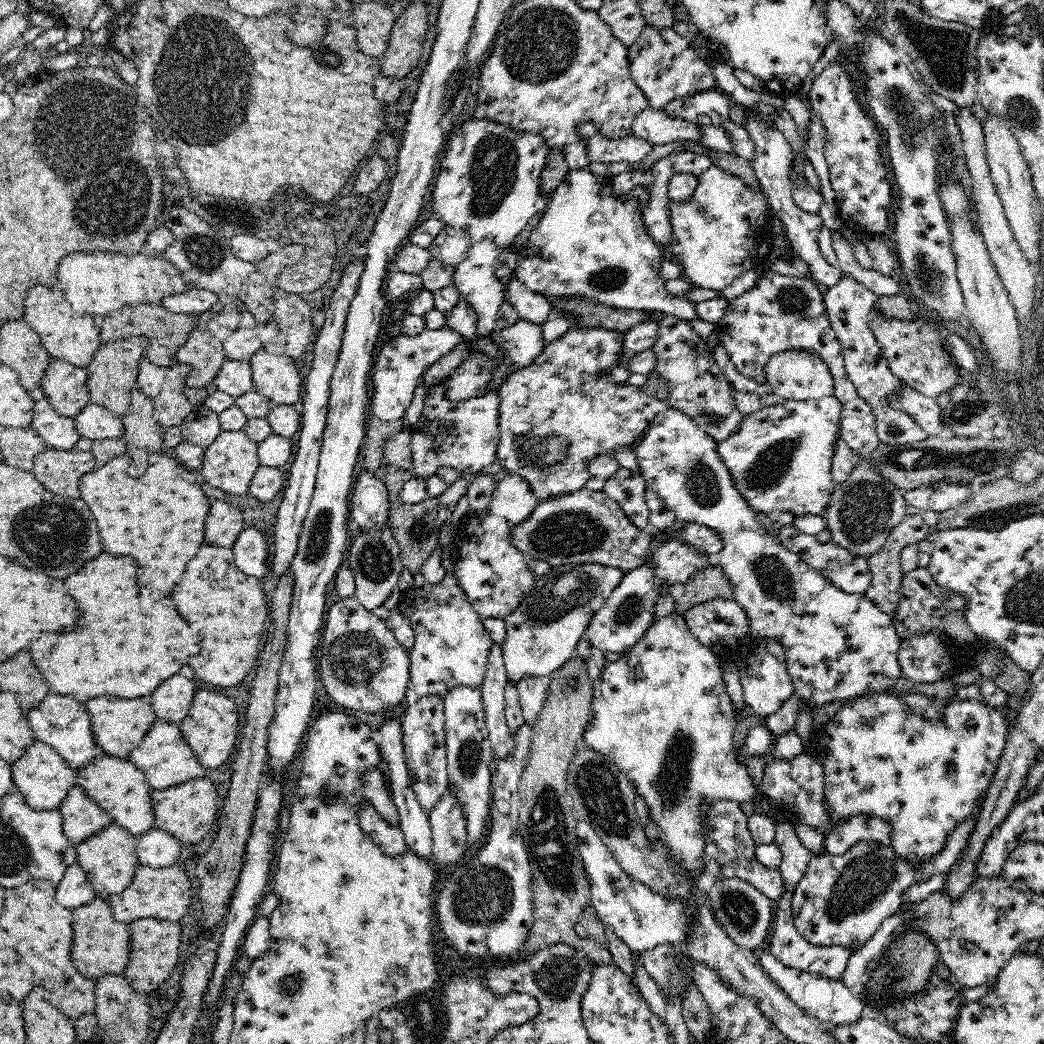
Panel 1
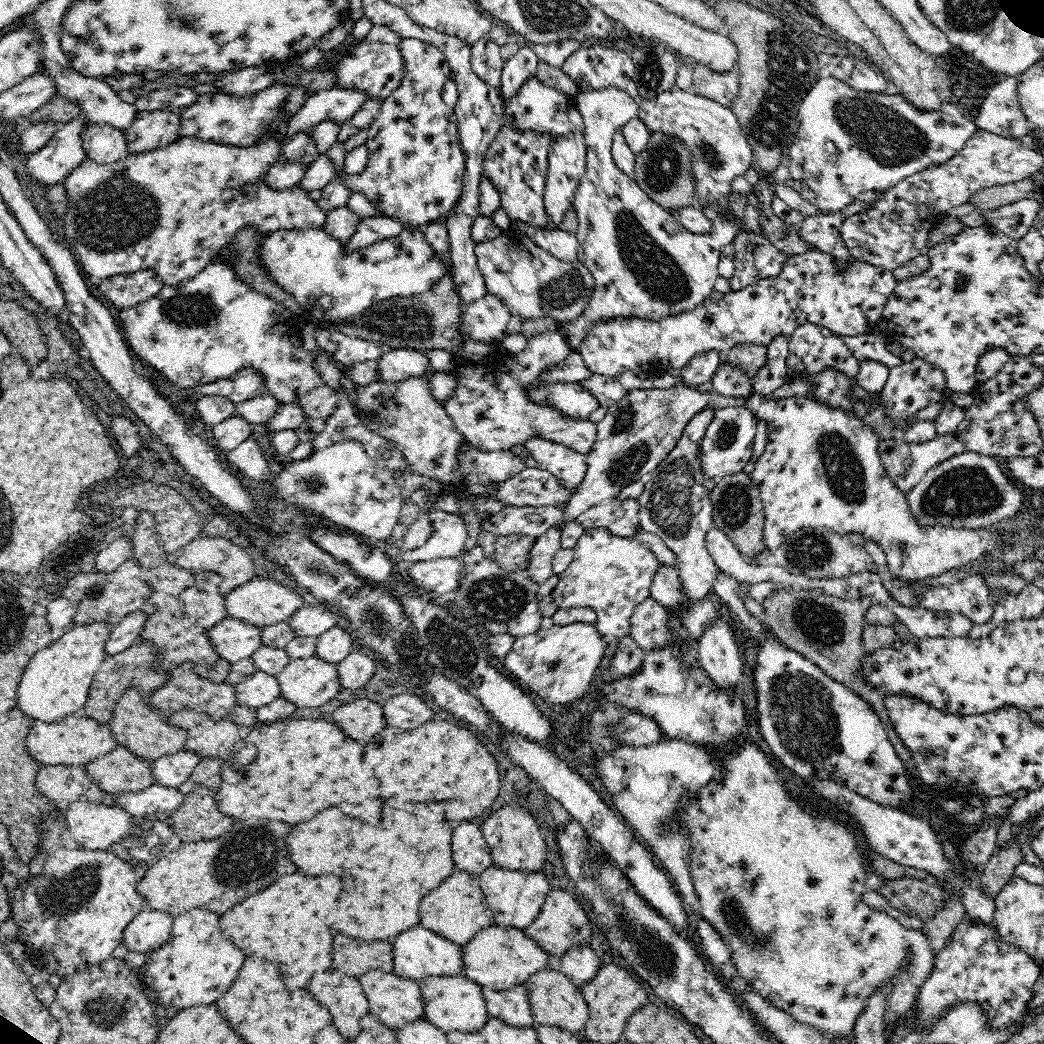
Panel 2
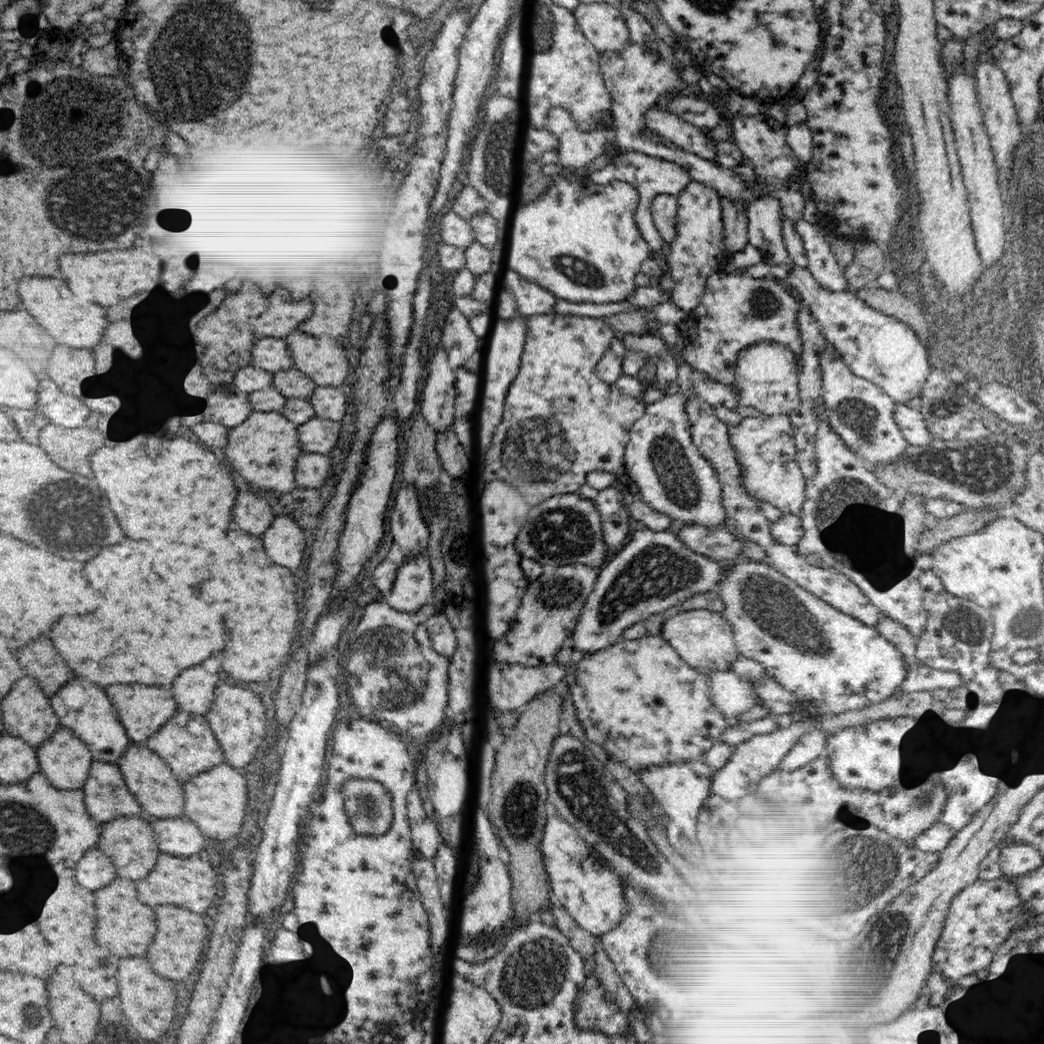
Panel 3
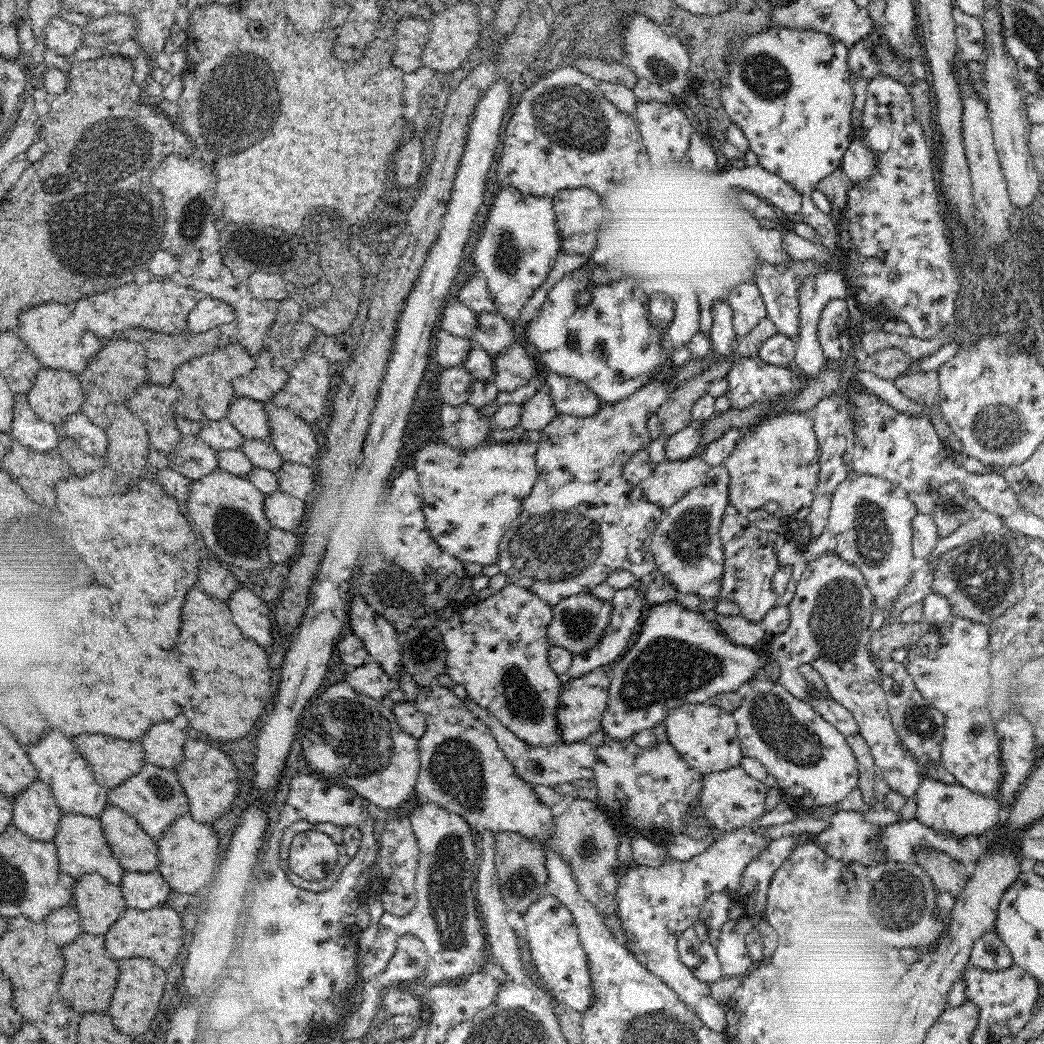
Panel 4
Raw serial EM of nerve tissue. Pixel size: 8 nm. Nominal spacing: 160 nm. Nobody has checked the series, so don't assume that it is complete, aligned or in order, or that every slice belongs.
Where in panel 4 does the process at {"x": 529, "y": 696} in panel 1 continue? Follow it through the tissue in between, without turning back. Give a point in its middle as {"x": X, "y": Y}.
{"x": 559, "y": 765}

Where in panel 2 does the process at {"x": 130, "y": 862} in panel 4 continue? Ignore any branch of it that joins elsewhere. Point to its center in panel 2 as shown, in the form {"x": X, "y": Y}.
{"x": 498, "y": 957}

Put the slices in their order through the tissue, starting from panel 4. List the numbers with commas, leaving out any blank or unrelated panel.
4, 3, 1, 2

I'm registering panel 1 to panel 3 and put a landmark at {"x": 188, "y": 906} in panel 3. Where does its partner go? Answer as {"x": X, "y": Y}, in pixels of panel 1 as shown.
{"x": 173, "y": 919}

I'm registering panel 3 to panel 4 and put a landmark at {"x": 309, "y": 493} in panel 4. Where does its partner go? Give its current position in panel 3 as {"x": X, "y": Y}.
{"x": 358, "y": 415}

